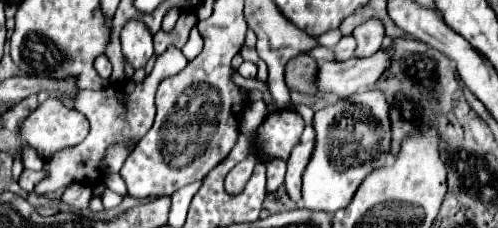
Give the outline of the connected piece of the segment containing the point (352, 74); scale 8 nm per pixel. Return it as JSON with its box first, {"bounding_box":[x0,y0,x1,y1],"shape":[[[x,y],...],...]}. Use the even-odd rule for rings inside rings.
{"bounding_box":[317,48,393,98],"shape":[[[385,48],[369,58],[325,62],[319,66],[319,74],[317,74],[319,92],[347,98],[355,92],[369,90],[379,80],[379,76],[391,68],[391,60],[393,60],[393,52]]]}

